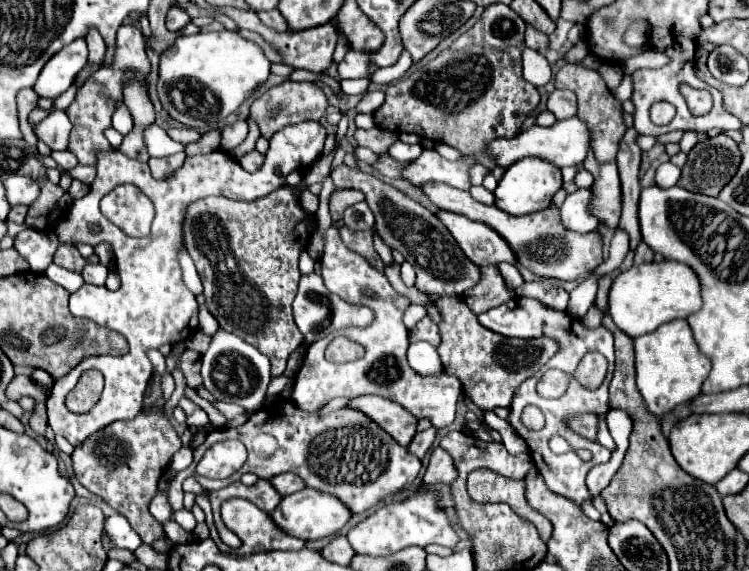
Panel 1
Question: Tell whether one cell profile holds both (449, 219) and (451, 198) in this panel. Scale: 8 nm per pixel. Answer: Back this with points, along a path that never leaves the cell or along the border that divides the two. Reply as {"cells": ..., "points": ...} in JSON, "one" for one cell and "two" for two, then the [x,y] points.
{"cells":"two","points":[[441,210],[462,214],[471,220],[483,222],[483,224],[494,228],[495,232],[500,234],[516,252],[518,260]]}

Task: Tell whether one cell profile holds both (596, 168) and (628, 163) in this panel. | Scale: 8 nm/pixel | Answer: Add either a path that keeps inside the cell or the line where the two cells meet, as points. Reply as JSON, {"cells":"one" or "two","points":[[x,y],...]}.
{"cells":"two","points":[[616,163],[616,165],[618,166],[618,175],[621,183],[622,202],[622,212],[618,227]]}

